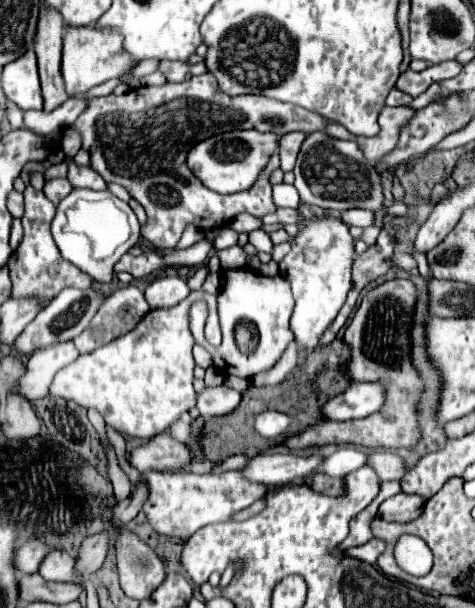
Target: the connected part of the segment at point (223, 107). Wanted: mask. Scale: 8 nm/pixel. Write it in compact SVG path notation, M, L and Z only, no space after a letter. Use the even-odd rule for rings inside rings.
M202 74L180 84L168 82L162 86L140 86L122 96L110 94L92 98L90 106L78 116L74 126L82 134L82 148L90 152L90 168L106 182L124 186L130 196L144 206L148 224L142 228L142 236L158 250L172 250L176 248L186 224L210 230L228 224L240 212L264 216L276 210L272 202L270 174L280 168L280 164L268 164L252 190L222 196L194 178L186 166L188 152L208 136L226 130L270 130L270 126L294 124L310 126L310 132L316 132L322 130L326 120L314 116L314 112L306 112L304 108L278 104L278 100L266 100L264 96L222 96L214 84L214 76Z

